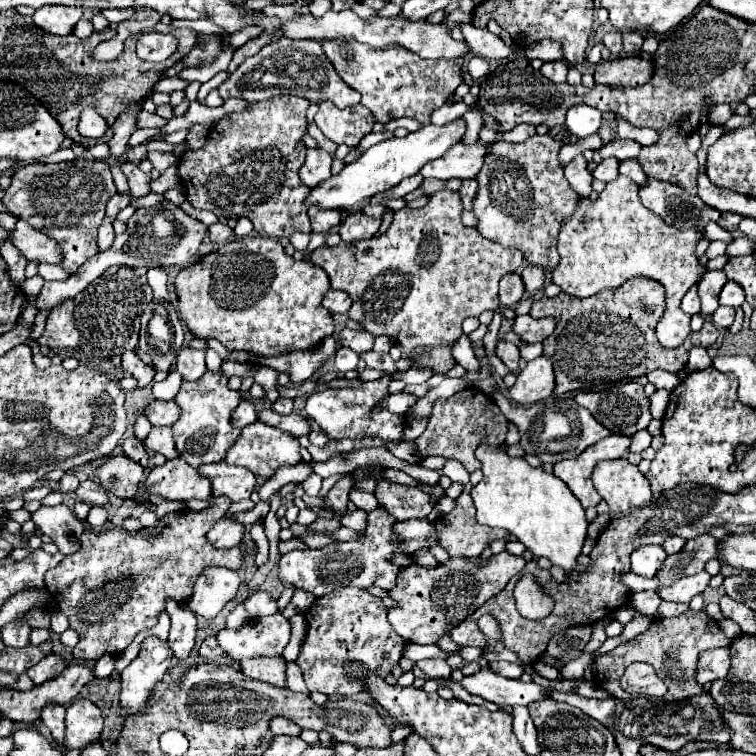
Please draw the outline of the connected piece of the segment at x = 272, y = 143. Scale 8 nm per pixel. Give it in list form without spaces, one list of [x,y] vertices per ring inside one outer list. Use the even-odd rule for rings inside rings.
[[[276,96],[272,100],[254,102],[244,112],[226,114],[210,128],[206,144],[198,150],[188,148],[178,162],[178,172],[190,204],[196,210],[212,210],[216,216],[220,216],[220,210],[226,214],[246,216],[252,220],[256,232],[274,238],[288,238],[292,232],[310,232],[312,228],[304,208],[304,198],[310,190],[304,188],[298,178],[298,170],[306,158],[306,146],[302,138],[308,132],[308,106],[310,102],[298,96]]]

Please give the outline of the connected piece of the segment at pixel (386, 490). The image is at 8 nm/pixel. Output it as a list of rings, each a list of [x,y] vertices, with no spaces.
[[[380,480],[374,494],[380,506],[384,506],[400,522],[410,518],[426,518],[432,512],[430,496],[418,488],[406,488],[388,480]]]

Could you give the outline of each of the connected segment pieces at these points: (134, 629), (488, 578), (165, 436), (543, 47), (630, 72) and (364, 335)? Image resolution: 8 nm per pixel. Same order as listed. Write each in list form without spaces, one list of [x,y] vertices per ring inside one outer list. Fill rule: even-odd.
[[[214,498],[214,504],[206,510],[178,510],[172,514],[166,514],[158,520],[152,528],[142,528],[140,532],[128,534],[122,526],[116,526],[106,532],[92,532],[90,526],[86,526],[82,534],[82,550],[66,556],[56,568],[48,570],[46,574],[46,588],[56,598],[60,612],[66,614],[70,628],[78,632],[80,642],[72,648],[72,658],[76,662],[96,662],[104,654],[118,656],[122,650],[128,648],[128,644],[136,638],[138,632],[152,628],[158,622],[160,612],[166,610],[166,600],[174,600],[178,604],[186,604],[192,596],[196,578],[202,574],[202,570],[210,566],[224,566],[230,570],[240,570],[244,558],[246,558],[246,544],[240,542],[240,546],[220,550],[212,546],[206,538],[208,530],[228,512],[232,500],[230,498]]]
[[[506,550],[494,554],[488,560],[452,558],[446,564],[438,564],[436,568],[410,564],[400,572],[396,580],[396,588],[390,590],[390,596],[398,602],[398,608],[392,608],[388,612],[388,620],[394,632],[400,634],[406,642],[436,644],[444,634],[450,632],[452,626],[462,622],[486,600],[502,592],[508,580],[514,574],[522,572],[524,564],[526,562],[522,556],[512,556]]]
[[[168,426],[152,428],[152,432],[144,440],[144,446],[150,448],[152,452],[164,454],[168,460],[178,458],[178,450],[176,450],[176,444],[174,444],[174,438],[172,438],[172,430]]]
[[[544,40],[544,42],[536,42],[536,46],[530,46],[524,50],[524,56],[534,60],[534,58],[540,58],[544,62],[550,62],[550,60],[562,60],[562,46],[558,42],[552,42],[552,40]]]
[[[624,56],[624,58],[612,58],[600,62],[594,70],[594,82],[612,88],[642,86],[652,78],[652,74],[654,74],[654,66],[650,60],[638,56]]]
[[[344,328],[338,336],[338,342],[358,354],[364,354],[364,352],[370,352],[372,346],[374,346],[374,336],[368,334],[366,330],[350,330],[350,328]]]

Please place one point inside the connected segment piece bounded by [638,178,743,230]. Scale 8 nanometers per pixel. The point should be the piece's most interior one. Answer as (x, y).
(682, 210)

